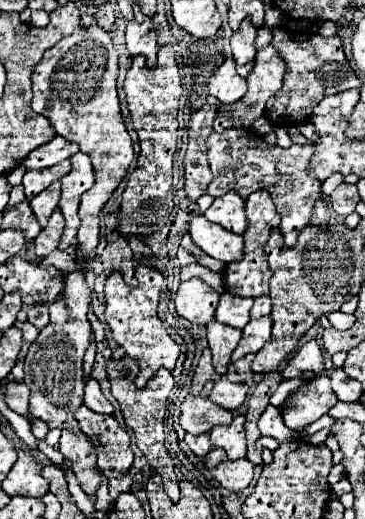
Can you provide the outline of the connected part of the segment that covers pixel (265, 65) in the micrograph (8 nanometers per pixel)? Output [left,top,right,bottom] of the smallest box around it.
[214,44,286,132]

